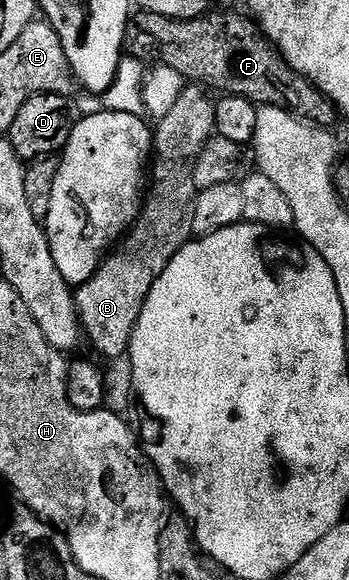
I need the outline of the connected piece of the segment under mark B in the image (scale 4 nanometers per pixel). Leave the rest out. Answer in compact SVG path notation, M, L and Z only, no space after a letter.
M197 84L186 85L185 91L175 100L171 112L156 123L151 151L151 181L143 198L141 213L131 229L120 239L119 245L102 261L101 266L82 286L76 287L77 315L81 317L82 331L87 335L95 349L105 358L117 358L129 349L133 338L135 324L143 312L143 304L159 276L171 264L171 260L194 237L193 217L199 187L195 180L195 166L205 145L214 137L215 102L209 99L210 91Z

